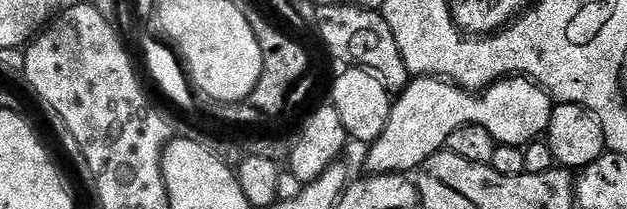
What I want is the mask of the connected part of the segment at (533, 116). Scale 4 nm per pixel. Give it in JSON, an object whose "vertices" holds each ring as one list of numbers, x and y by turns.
{"vertices":[[415,77,407,84,404,91,398,92,391,104,389,125,385,125,385,133,381,133,378,141,370,144,367,151,367,171,372,175,397,175,411,173,423,166,423,162,446,148,449,136,465,125,481,125,493,133,496,143,504,147,523,147,536,142,546,132,553,100,537,83,526,77,508,77,494,83,478,93,456,87,446,79,434,77]]}

